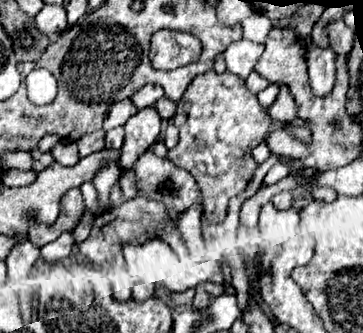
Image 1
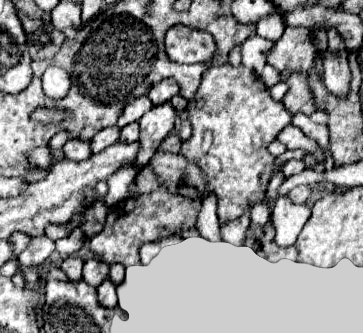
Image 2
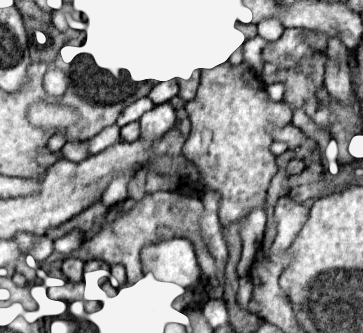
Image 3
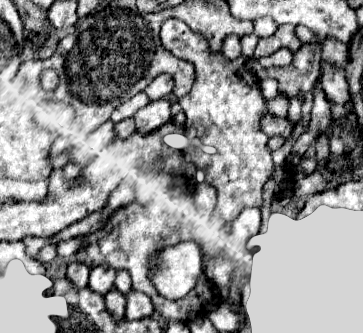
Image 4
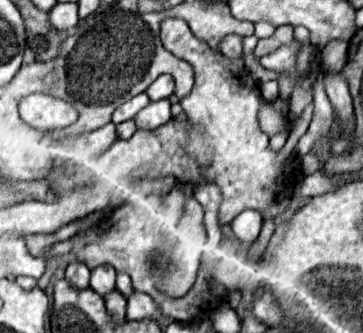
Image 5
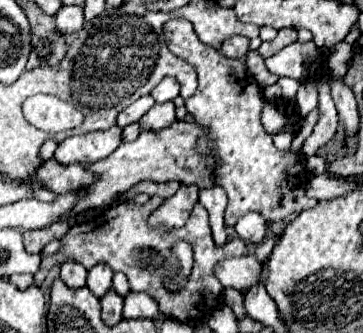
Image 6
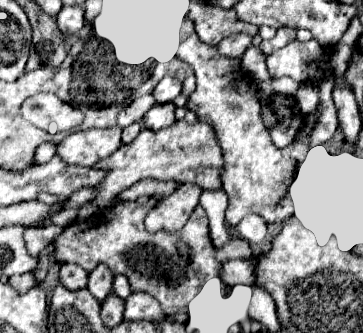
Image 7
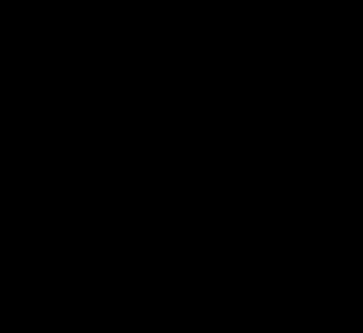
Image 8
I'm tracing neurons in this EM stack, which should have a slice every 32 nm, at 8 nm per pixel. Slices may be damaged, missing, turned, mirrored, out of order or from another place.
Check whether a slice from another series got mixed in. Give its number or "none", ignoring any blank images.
none

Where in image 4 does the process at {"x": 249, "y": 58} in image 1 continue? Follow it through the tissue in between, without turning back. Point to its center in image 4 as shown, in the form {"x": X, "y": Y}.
{"x": 249, "y": 43}

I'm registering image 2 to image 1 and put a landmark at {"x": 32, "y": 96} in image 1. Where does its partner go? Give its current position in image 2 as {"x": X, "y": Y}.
{"x": 46, "y": 92}

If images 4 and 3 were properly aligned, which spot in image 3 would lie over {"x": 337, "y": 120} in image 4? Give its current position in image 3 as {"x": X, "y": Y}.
{"x": 342, "y": 124}

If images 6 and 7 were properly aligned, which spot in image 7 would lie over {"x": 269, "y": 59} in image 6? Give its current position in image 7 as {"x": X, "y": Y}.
{"x": 269, "y": 59}

